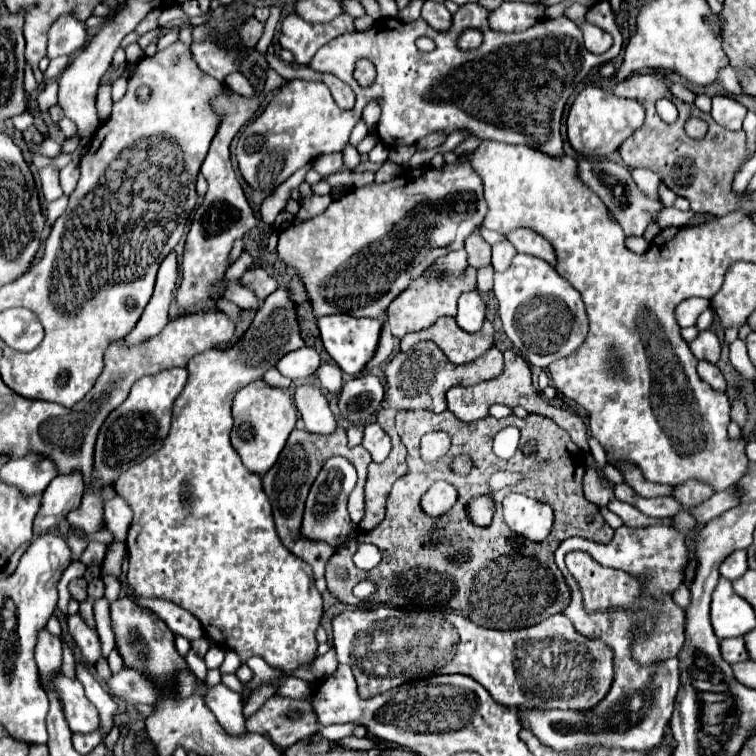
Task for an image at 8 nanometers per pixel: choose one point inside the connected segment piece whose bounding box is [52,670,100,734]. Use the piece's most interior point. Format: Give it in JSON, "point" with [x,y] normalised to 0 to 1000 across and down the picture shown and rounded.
{"point":[108,948]}

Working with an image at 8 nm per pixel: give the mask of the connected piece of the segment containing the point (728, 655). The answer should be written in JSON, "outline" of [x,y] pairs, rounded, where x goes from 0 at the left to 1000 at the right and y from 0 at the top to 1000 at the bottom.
{"outline":[[[984,844],[955,847],[952,857],[955,857],[955,870],[960,876],[966,876],[966,878],[971,878],[971,876],[987,876],[992,870],[989,860],[987,860],[987,852],[984,852]]]}

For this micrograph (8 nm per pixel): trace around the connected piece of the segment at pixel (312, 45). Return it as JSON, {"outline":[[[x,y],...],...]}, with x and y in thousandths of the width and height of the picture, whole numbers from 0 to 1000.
{"outline":[[[384,19],[373,26],[369,57],[373,63],[384,66],[394,85],[407,85],[421,63],[434,58],[434,53],[447,45],[468,40],[468,24],[463,19],[450,19],[439,29],[405,29],[394,19]]]}

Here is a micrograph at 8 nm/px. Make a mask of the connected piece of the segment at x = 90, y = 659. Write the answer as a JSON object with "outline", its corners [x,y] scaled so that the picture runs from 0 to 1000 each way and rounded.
{"outline":[[[93,812],[90,815],[90,833],[93,833],[93,841],[95,847],[101,849],[101,854],[106,857],[106,865],[111,870],[114,878],[124,881],[127,873],[132,870],[135,865],[135,857],[132,857],[132,844],[130,844],[130,836],[127,831],[116,828],[111,823],[111,817],[103,812]]]}

